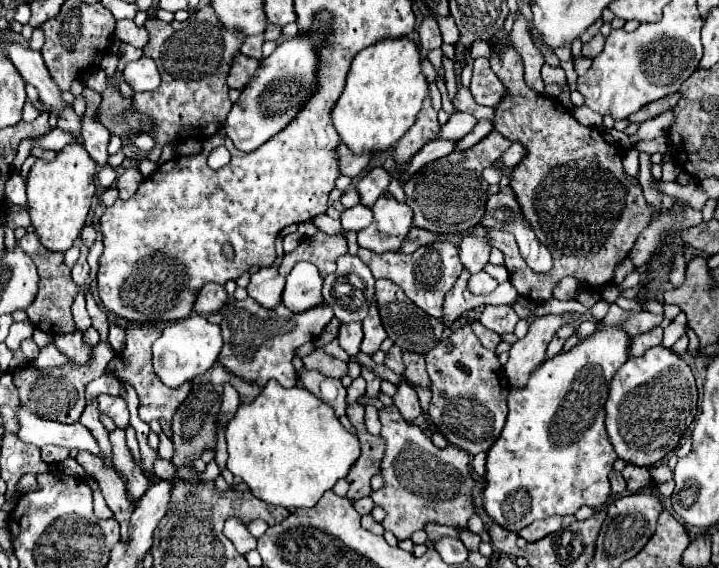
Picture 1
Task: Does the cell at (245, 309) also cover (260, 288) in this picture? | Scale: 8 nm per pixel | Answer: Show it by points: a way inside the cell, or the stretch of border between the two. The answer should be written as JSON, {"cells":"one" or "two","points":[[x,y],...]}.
{"cells":"two","points":[[248,297],[258,302],[259,306],[268,309],[275,308],[275,306],[282,303]]}

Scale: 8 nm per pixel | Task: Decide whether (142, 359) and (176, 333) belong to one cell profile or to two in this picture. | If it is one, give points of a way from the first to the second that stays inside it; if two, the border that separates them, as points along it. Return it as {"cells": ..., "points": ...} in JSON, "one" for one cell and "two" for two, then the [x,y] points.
{"cells":"two","points":[[163,328],[161,336],[153,342],[154,373],[157,374],[163,384],[171,388],[182,386],[186,381],[191,382]]}

